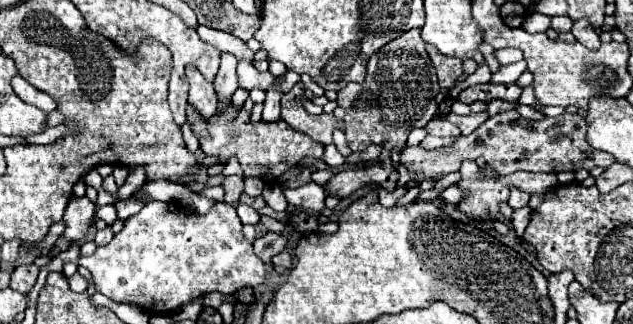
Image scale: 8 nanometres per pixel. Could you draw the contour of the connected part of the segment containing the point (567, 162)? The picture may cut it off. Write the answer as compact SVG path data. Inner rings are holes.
M504 111L488 121L484 121L472 135L460 135L452 145L440 147L434 151L434 159L426 159L422 163L408 163L408 167L416 173L416 181L424 181L434 175L448 175L458 171L462 161L476 161L482 157L494 171L500 175L510 175L514 171L530 171L530 173L560 173L560 171L578 171L604 167L608 169L616 159L610 153L596 151L586 141L586 121L578 113L564 113L560 117L542 117L538 121L524 119L518 111Z

